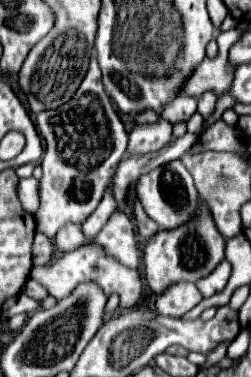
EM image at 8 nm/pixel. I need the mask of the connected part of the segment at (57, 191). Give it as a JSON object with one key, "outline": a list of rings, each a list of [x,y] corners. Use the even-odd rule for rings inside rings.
{"outline":[[[91,58],[87,76],[83,78],[79,90],[75,96],[63,104],[61,108],[55,110],[45,110],[39,112],[39,128],[37,128],[45,140],[45,152],[41,156],[41,170],[43,176],[39,178],[39,212],[35,212],[37,220],[37,230],[43,232],[45,236],[53,238],[57,230],[69,222],[85,222],[87,216],[97,208],[99,200],[103,198],[107,182],[113,178],[121,156],[127,148],[127,132],[113,108],[111,98],[105,94],[103,84],[101,84],[101,70],[95,58]]]}

